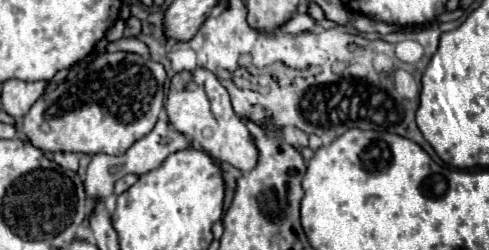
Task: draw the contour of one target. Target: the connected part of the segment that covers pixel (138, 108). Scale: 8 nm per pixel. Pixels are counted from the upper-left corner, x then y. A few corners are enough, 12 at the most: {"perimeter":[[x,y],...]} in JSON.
{"perimeter":[[104,52],[20,124],[42,152],[124,154],[156,124],[164,66]]}

